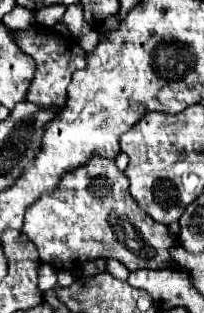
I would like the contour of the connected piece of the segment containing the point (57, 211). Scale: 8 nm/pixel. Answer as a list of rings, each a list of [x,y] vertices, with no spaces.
[[[92,158],[92,162],[88,162],[82,170],[64,174],[52,196],[42,196],[28,208],[22,232],[36,244],[40,260],[48,262],[52,268],[56,268],[56,272],[60,270],[76,272],[80,270],[82,262],[92,262],[98,258],[104,260],[114,258],[122,262],[130,272],[140,268],[164,268],[164,266],[184,270],[176,264],[174,258],[170,258],[168,252],[174,246],[176,238],[164,224],[158,224],[156,220],[148,218],[148,214],[144,214],[144,210],[136,206],[134,198],[130,198],[128,178],[124,176],[124,172],[116,168],[116,162],[108,162],[102,158]]]

